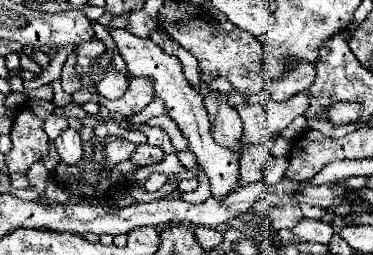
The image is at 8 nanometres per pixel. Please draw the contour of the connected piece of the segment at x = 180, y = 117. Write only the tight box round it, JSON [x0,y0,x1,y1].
[109,28,239,198]

